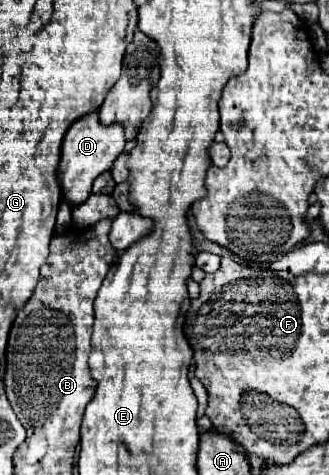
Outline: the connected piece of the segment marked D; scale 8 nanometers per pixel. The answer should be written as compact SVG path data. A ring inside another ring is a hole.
M98 113L86 115L82 119L78 119L78 123L74 123L62 143L62 153L60 153L60 165L58 165L58 183L62 187L62 199L70 205L82 205L82 201L88 199L88 195L92 193L92 183L94 179L112 169L112 163L116 161L116 157L124 151L126 139L124 139L124 129L120 125L112 125L112 127L102 127L98 121Z

